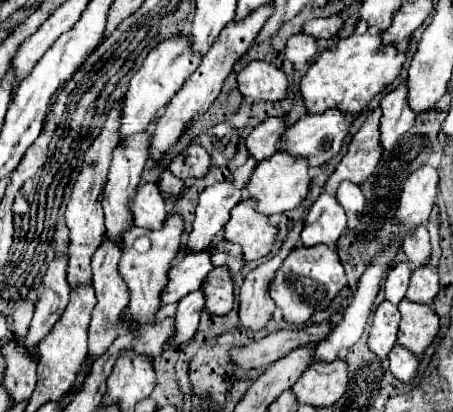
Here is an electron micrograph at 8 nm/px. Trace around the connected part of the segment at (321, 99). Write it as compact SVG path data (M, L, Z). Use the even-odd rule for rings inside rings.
M380 33L350 35L348 39L340 39L336 47L324 51L316 59L316 63L300 81L300 93L304 97L308 113L322 113L334 107L342 113L358 115L380 91L384 91L400 75L404 61L406 53L398 51L394 43L384 45Z

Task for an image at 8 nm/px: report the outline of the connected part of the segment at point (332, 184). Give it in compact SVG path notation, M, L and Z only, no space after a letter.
M374 109L366 123L360 127L360 131L354 135L348 153L344 155L344 159L340 161L340 165L336 167L336 171L330 175L330 179L324 185L324 191L334 195L338 185L342 181L352 181L356 185L360 185L362 181L366 181L370 177L370 173L374 173L382 149L380 149L380 131L378 131L378 121L380 121L382 111Z

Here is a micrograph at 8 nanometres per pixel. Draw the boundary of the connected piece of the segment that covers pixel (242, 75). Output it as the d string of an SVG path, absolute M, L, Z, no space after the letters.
M250 61L238 73L238 89L254 101L282 101L288 95L288 79L282 69L268 61Z

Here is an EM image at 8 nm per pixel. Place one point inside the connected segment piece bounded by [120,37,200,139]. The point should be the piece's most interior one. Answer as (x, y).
(165, 69)

